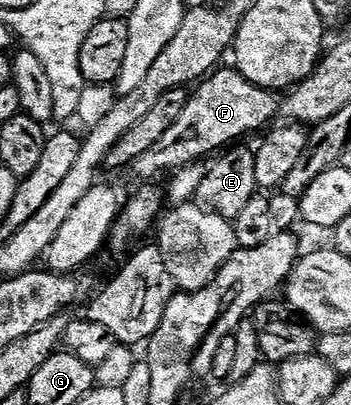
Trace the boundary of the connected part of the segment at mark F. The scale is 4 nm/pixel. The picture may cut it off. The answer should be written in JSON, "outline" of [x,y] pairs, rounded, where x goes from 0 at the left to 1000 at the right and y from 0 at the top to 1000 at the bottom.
{"outline":[[[658,165],[635,168],[607,175],[556,210],[530,252],[530,272],[519,272],[507,301],[496,301],[496,311],[484,311],[484,321],[462,331],[462,351],[450,360],[427,360],[427,370],[416,370],[405,390],[376,402],[373,432],[387,432],[399,449],[442,447],[433,444],[442,435],[456,435],[464,425],[490,430],[504,415],[578,398],[578,385],[601,388],[692,348],[684,346],[692,336],[707,336],[738,316],[761,319],[778,304],[772,296],[789,294],[801,249],[792,242],[786,247],[783,225],[724,212],[724,202]]]}

